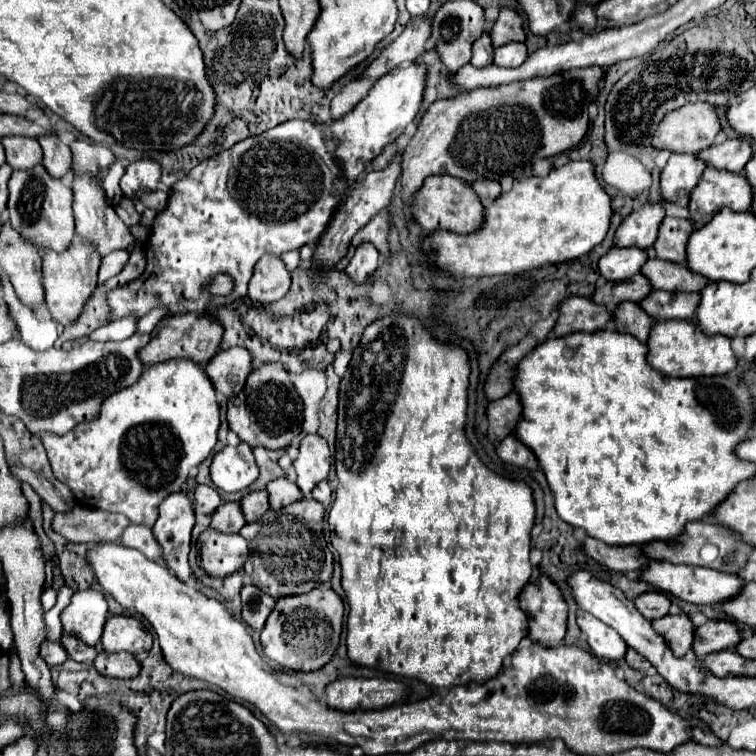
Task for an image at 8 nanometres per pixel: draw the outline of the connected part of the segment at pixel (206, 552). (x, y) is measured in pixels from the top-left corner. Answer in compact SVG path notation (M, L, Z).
M207 528L199 540L199 564L205 568L211 576L229 576L235 570L241 570L247 556L247 540L239 534L223 534L213 528Z

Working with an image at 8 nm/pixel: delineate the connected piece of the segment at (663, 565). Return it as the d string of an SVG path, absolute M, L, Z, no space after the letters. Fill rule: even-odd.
M651 560L651 568L647 568L647 572L641 572L641 580L657 586L669 594L673 594L679 600L691 602L691 604L723 604L731 598L735 598L743 586L745 580L741 576L733 576L733 574L725 574L725 572L717 572L711 568L695 568L695 566L687 566L687 564L667 564L665 560Z

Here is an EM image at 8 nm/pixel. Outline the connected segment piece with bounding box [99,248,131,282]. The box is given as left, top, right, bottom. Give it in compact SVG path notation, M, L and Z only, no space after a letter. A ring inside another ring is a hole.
M131 248L127 250L115 250L111 254L107 254L103 260L101 260L101 270L99 270L99 282L105 282L107 278L119 274L123 270L123 266L127 264L131 256Z

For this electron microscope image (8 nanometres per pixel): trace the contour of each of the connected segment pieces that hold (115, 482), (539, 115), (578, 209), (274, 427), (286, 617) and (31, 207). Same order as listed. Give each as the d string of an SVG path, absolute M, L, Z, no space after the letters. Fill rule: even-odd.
M167 360L147 366L141 380L133 388L115 392L115 396L103 402L97 420L77 424L63 436L39 436L51 460L53 474L69 486L79 504L119 512L133 524L153 526L157 520L157 508L165 496L179 492L187 480L191 468L199 466L217 442L219 428L219 402L217 392L205 374L205 368L193 360Z
M573 68L495 88L475 88L433 102L403 150L401 198L405 206L411 206L425 178L435 174L457 176L467 184L501 176L527 178L525 170L531 162L551 158L581 142L589 128L587 108L597 100L603 78L605 68Z
M571 160L565 166L551 168L545 178L517 180L509 192L485 208L481 232L471 236L433 232L425 238L423 252L429 262L455 278L519 274L547 262L557 264L587 254L605 238L611 214L611 196L595 178L595 164Z
M265 364L251 372L245 388L237 396L229 398L227 420L239 440L247 442L251 448L263 446L267 450L283 450L301 432L303 400L281 364Z
M321 584L307 594L279 598L261 632L261 646L265 656L297 672L301 670L311 672L323 668L339 648L341 630L343 630L343 612L345 612L343 600L331 588L331 584ZM323 614L327 624L321 624Z
M43 166L31 168L31 172L13 172L9 180L9 224L25 240L35 246L65 252L75 236L73 224L73 192L63 180L55 180Z

